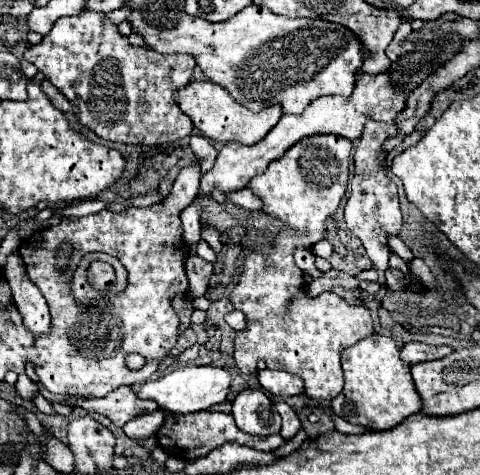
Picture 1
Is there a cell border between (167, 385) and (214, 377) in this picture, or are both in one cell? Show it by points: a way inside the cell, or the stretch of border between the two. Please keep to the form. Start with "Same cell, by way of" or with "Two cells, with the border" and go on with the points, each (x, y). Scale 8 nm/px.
Same cell, by way of (190, 383)

